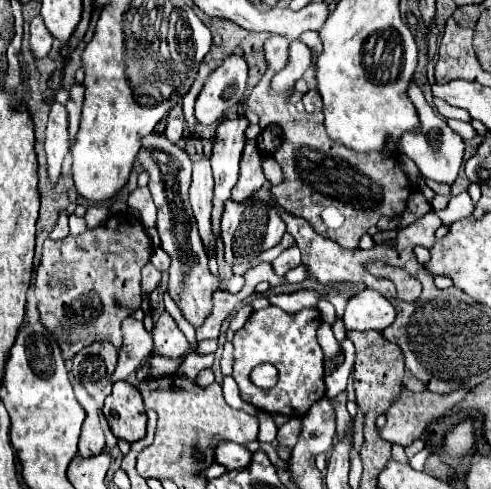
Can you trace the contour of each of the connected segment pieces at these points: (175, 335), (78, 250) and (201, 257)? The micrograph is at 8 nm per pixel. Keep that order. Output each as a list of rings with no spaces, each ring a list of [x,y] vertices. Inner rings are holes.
[[[168,313],[160,315],[158,323],[154,325],[152,337],[154,337],[154,351],[168,359],[180,359],[190,347],[184,333],[178,329],[176,321]]]
[[[130,213],[112,215],[112,217],[110,217],[106,223],[102,223],[100,227],[88,229],[88,231],[84,231],[82,235],[76,235],[76,237],[74,237],[74,235],[68,235],[68,237],[60,239],[60,241],[52,241],[52,239],[46,239],[46,241],[44,241],[44,247],[42,247],[42,261],[40,261],[40,267],[38,267],[38,271],[36,271],[34,293],[36,293],[36,299],[38,299],[40,319],[42,319],[44,327],[52,331],[54,339],[58,341],[58,345],[60,345],[60,349],[62,349],[62,353],[64,353],[64,359],[72,359],[80,349],[88,347],[88,345],[94,343],[94,341],[104,341],[104,339],[106,339],[106,341],[110,341],[116,349],[122,347],[122,329],[120,329],[120,325],[122,325],[122,321],[124,321],[132,311],[136,311],[136,309],[140,307],[140,303],[142,303],[142,297],[140,297],[140,271],[142,271],[142,267],[150,261],[150,257],[152,257],[152,243],[150,243],[150,239],[148,239],[146,231],[144,231],[144,225],[142,225],[134,215],[130,215]],[[114,297],[120,301],[118,307],[114,307]]]
[[[150,133],[144,137],[142,147],[136,155],[142,169],[150,175],[148,189],[152,193],[154,205],[158,207],[158,233],[162,241],[162,249],[170,255],[172,263],[168,269],[168,295],[178,305],[180,313],[192,327],[200,327],[206,317],[212,313],[212,295],[218,289],[218,279],[208,269],[208,255],[204,243],[200,241],[196,219],[190,209],[188,201],[188,187],[190,187],[190,173],[192,161],[184,149],[172,145],[164,133]]]

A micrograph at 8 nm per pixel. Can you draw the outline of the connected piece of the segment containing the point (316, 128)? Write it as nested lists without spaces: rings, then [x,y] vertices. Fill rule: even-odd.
[[[272,35],[264,43],[268,71],[246,99],[248,109],[258,115],[262,129],[269,124],[278,124],[284,131],[284,141],[280,149],[274,151],[274,159],[284,171],[284,183],[272,187],[272,195],[276,197],[278,205],[282,205],[288,213],[306,219],[320,235],[330,237],[344,249],[356,249],[360,237],[370,227],[376,227],[380,217],[398,217],[404,211],[412,183],[402,171],[398,159],[384,157],[382,153],[352,153],[352,149],[332,141],[328,133],[324,133],[324,121],[302,119],[298,109],[290,103],[294,89],[282,93],[272,91],[272,77],[284,69],[288,61],[288,45],[290,39],[284,35]],[[330,205],[334,205],[346,217],[346,223],[342,223],[338,229],[326,227],[320,217],[322,209]]]

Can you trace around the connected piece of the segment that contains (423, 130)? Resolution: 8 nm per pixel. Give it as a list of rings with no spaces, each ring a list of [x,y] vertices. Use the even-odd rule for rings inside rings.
[[[414,81],[408,85],[408,97],[414,103],[418,117],[420,117],[420,129],[414,129],[412,133],[402,133],[400,137],[400,149],[404,155],[408,155],[420,169],[420,173],[428,179],[434,181],[444,181],[444,183],[454,183],[460,165],[462,165],[462,155],[464,155],[464,141],[460,135],[456,135],[444,121],[440,113],[434,113],[434,109],[426,103],[422,91]]]

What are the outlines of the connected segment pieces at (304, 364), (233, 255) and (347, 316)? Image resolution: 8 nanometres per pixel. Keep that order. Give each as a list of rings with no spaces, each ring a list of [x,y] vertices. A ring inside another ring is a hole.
[[[274,305],[254,311],[246,325],[236,331],[234,345],[234,373],[244,401],[256,405],[268,413],[280,413],[286,417],[302,417],[312,403],[326,395],[324,385],[324,353],[316,341],[316,329],[320,325],[318,309],[302,309],[298,313],[286,313]],[[272,363],[278,369],[278,383],[272,389],[260,389],[252,383],[250,371],[256,365]]]
[[[260,189],[244,203],[228,201],[224,215],[222,215],[222,241],[224,241],[224,259],[228,265],[250,263],[262,251],[280,243],[282,235],[286,233],[286,225],[280,219],[274,199],[270,197],[270,189]]]
[[[364,289],[358,295],[354,295],[342,315],[344,329],[348,331],[382,331],[386,329],[396,317],[394,307],[386,297],[382,297],[378,291]]]

